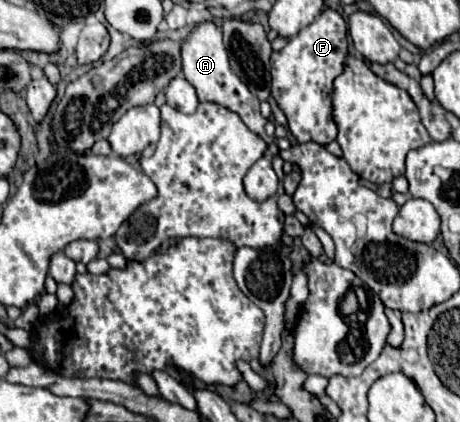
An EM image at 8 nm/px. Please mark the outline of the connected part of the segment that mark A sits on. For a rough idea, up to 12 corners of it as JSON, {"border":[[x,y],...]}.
{"border":[[221,30],[183,40],[183,74],[199,102],[237,112],[271,142],[259,100],[229,66]]}

